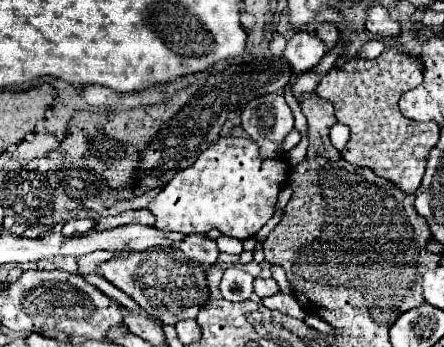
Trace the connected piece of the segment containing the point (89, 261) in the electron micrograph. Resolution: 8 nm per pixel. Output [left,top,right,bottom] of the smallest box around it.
[78,250,110,274]

